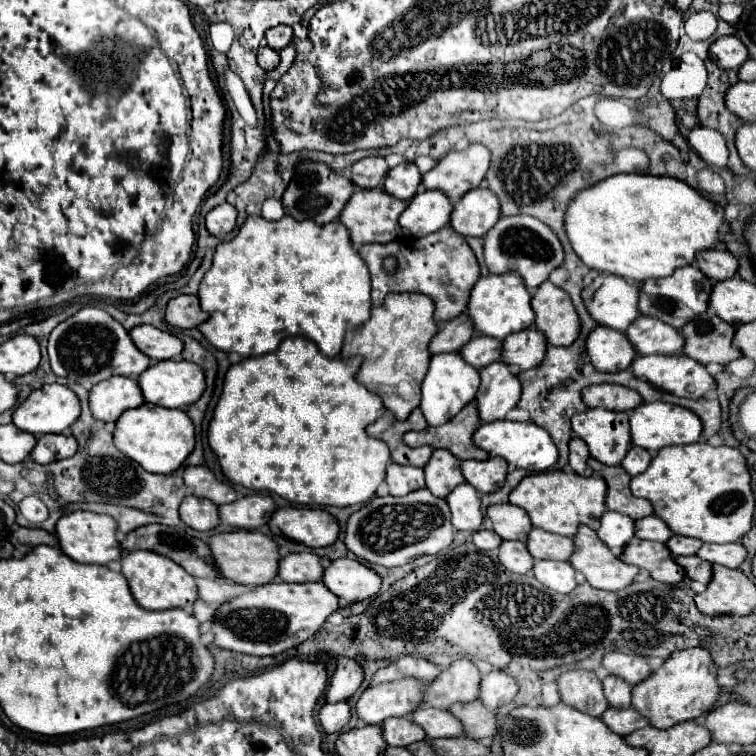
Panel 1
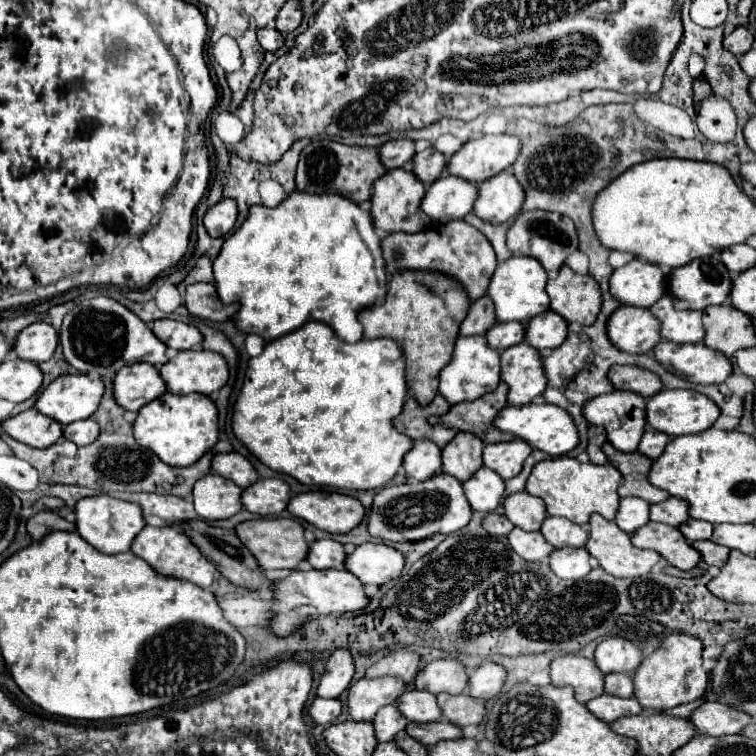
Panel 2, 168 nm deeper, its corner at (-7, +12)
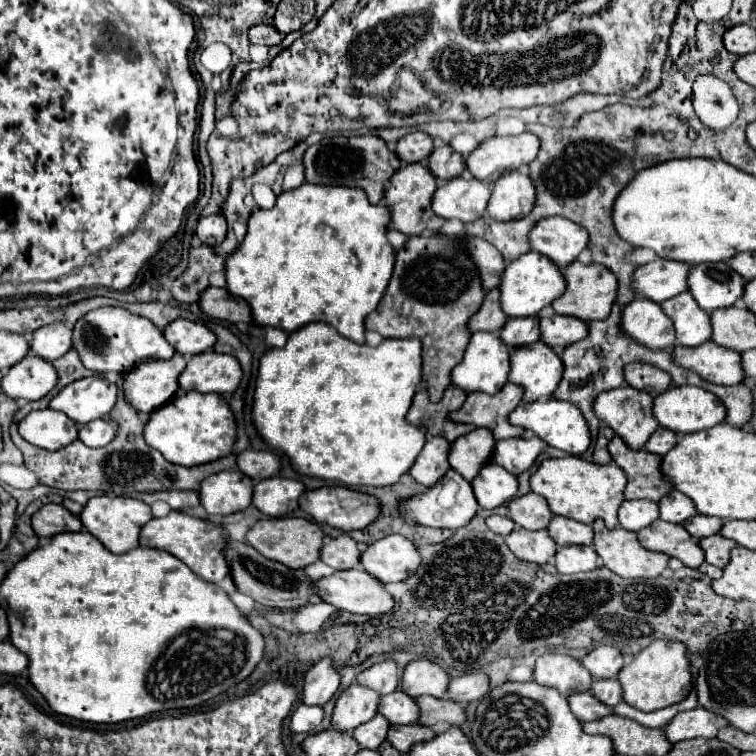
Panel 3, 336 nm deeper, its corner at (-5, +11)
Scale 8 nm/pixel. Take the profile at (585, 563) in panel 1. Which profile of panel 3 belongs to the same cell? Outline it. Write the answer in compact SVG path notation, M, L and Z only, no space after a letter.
M596 519L592 527L594 527L594 549L596 549L596 553L602 557L604 567L608 567L618 577L646 579L646 577L658 577L658 575L664 573L670 557L664 555L664 553L654 553L654 551L648 551L648 549L642 549L642 545L636 539L636 533L626 531L622 527L608 529L602 519Z

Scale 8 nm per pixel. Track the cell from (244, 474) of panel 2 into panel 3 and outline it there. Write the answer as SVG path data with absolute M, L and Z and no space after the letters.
M246 449L236 457L236 467L240 473L250 477L254 483L266 477L272 477L280 469L280 457L272 451L254 451Z

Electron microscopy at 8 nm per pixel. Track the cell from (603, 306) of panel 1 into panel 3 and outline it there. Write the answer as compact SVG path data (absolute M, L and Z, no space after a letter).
M656 259L638 267L632 275L632 291L638 297L662 303L686 289L690 265L680 265L678 261Z

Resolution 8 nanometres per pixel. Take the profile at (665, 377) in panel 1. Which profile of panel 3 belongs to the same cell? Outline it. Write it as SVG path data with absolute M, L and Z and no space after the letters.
M714 341L698 347L674 347L672 359L676 365L694 371L708 383L716 385L736 385L744 379L740 367L740 353L724 349Z

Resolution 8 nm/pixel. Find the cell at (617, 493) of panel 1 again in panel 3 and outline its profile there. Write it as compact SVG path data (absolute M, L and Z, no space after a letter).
M620 437L608 443L612 461L626 473L628 485L624 491L626 499L650 499L660 501L670 493L670 485L660 479L660 455L650 455L648 451L630 451Z

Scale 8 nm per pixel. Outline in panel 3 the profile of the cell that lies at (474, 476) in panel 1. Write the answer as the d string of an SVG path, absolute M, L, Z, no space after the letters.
M538 437L502 439L502 441L496 441L492 461L496 465L502 465L508 473L520 475L532 467L532 463L536 461L536 457L544 447L546 443L540 441Z

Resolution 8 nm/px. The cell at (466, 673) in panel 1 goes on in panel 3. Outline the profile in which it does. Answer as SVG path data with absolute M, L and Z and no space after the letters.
M416 659L408 663L404 669L402 689L410 697L420 697L420 695L446 697L448 685L450 685L450 675L434 661Z

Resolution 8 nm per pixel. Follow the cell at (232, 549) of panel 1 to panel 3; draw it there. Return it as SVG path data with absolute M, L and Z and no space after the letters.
M280 517L280 519L260 519L254 523L248 533L246 541L264 557L278 561L290 569L304 569L306 565L318 561L320 547L322 547L324 531L318 523L312 523L302 517Z

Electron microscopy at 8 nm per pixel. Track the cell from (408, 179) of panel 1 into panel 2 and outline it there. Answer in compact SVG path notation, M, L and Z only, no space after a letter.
M428 148L424 152L418 152L412 158L412 162L414 162L414 174L426 186L430 186L434 180L438 180L440 174L446 170L446 156L440 154L436 148Z

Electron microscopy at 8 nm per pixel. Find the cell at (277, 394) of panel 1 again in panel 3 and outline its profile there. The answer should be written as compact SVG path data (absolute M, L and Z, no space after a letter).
M308 323L304 327L300 327L296 333L288 335L288 341L284 347L272 347L268 349L258 365L258 377L256 377L256 389L254 389L254 405L252 405L252 419L254 425L258 429L258 435L262 437L262 441L266 443L268 449L276 451L288 457L292 469L298 475L308 475L308 477L318 477L324 481L334 481L346 487L360 487L360 485L372 485L372 487L384 487L384 485L392 485L400 479L400 475L404 475L414 459L418 457L418 453L422 451L424 443L426 443L426 431L412 427L406 423L406 413L408 407L412 403L412 397L416 393L416 385L420 383L420 341L418 339L382 339L376 347L372 345L358 345L354 341L348 341L344 337L340 337L340 333L336 333L336 329L332 329L330 325L324 323Z

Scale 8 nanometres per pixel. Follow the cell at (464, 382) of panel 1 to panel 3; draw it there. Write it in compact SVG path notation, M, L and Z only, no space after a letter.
M472 333L470 343L464 351L464 359L462 363L458 363L452 369L452 385L472 393L472 391L480 391L480 393L488 393L494 395L502 389L502 385L508 381L508 371L510 371L510 361L508 361L508 347L500 341L498 335L494 333Z

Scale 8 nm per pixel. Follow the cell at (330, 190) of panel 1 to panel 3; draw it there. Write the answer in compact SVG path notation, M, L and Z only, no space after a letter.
M330 137L304 153L304 175L308 183L326 187L360 187L372 205L384 197L386 181L400 169L400 159L394 151L388 151L380 137Z

